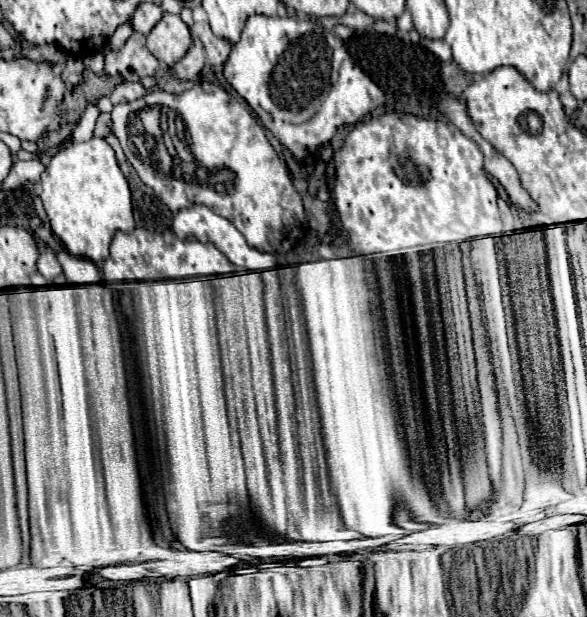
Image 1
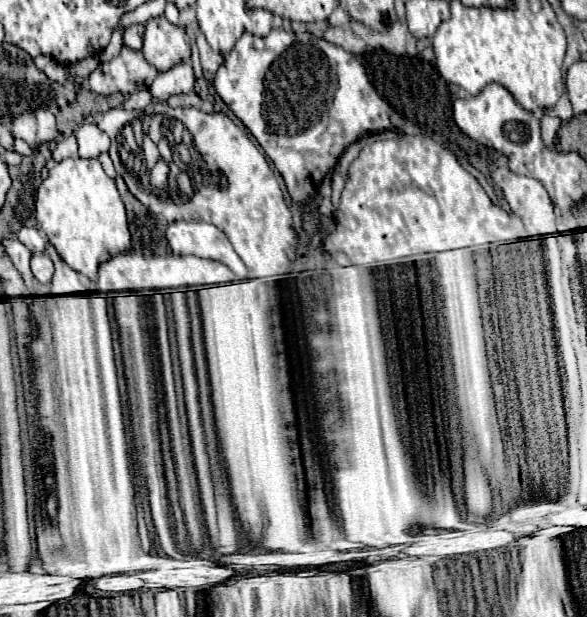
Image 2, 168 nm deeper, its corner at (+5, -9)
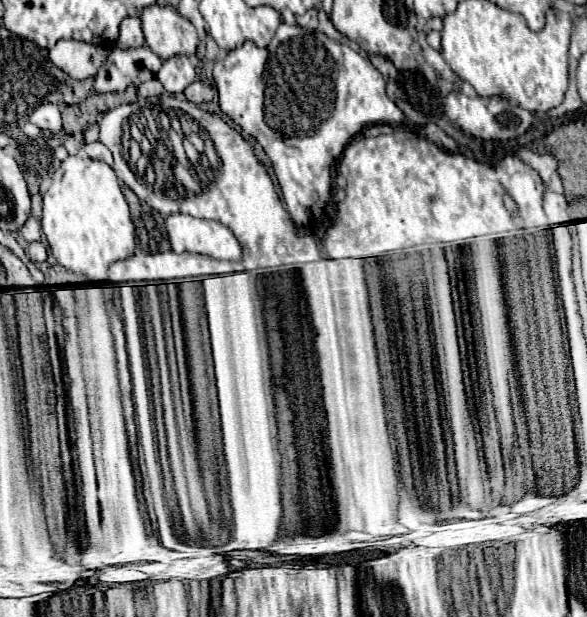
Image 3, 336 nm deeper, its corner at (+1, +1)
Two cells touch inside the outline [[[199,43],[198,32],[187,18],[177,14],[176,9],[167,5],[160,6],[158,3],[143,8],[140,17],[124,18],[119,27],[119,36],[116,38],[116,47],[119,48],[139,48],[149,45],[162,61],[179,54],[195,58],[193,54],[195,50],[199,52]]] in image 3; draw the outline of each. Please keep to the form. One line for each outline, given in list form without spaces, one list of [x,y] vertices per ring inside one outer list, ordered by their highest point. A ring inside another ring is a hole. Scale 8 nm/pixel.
[[[158,3],[143,8],[140,14],[142,30],[145,37],[146,45],[157,54],[162,61],[168,60],[173,56],[185,54],[190,58],[195,58],[195,50],[199,52],[199,37],[196,28],[188,22],[187,18],[177,14],[176,9]]]
[[[140,17],[124,18],[119,27],[119,36],[116,38],[116,47],[139,48],[139,46],[144,45],[146,45],[146,42]]]

